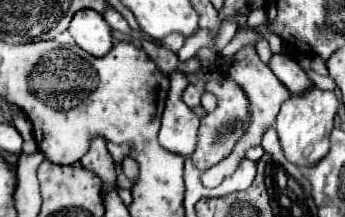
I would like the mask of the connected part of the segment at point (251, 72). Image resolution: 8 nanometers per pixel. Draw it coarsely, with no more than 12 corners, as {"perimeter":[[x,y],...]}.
{"perimeter":[[252,45],[230,59],[228,75],[246,91],[250,121],[232,155],[204,171],[218,187],[290,97]]}

